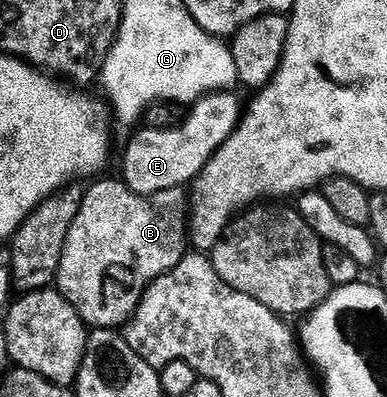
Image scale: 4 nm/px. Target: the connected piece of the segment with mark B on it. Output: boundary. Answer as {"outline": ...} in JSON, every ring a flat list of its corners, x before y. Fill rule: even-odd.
{"outline":[[121,179,97,180,91,188,85,189,76,222,66,239,56,287,68,302,72,302,87,325,118,330,130,323,146,288,159,276,172,271,188,255,188,196,182,188,141,196]]}

